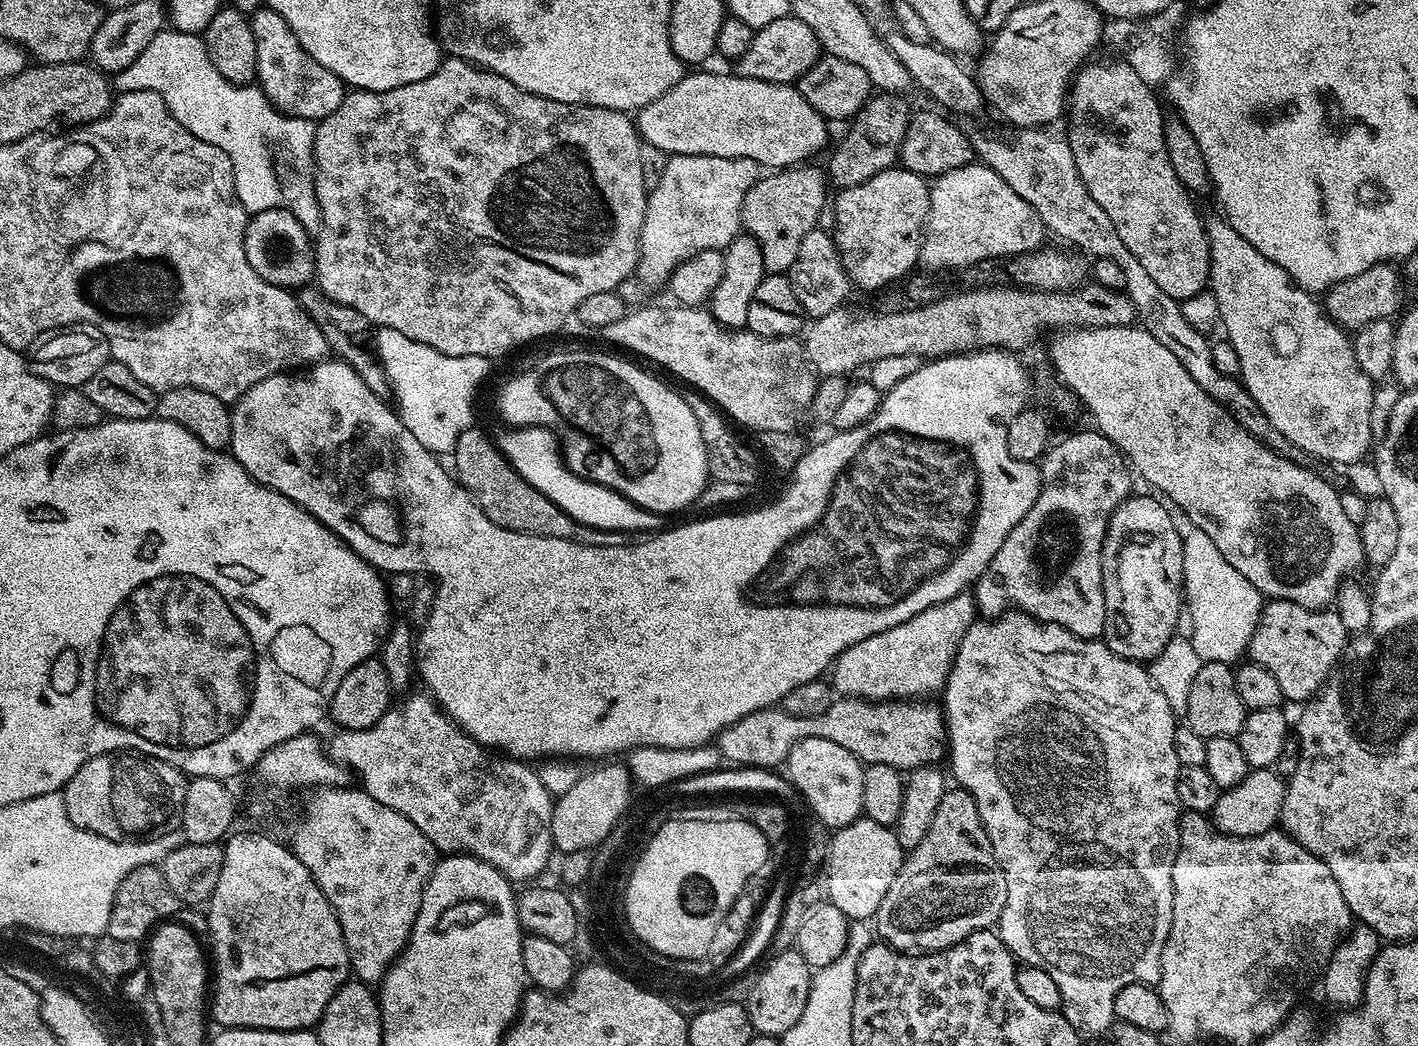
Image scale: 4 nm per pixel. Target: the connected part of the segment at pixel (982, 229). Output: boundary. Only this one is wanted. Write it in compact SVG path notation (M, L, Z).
M973 162L935 177L930 191L932 210L922 229L918 261L921 269L944 272L947 268L968 268L999 256L1011 258L1035 252L1046 237L1038 214L982 163Z

